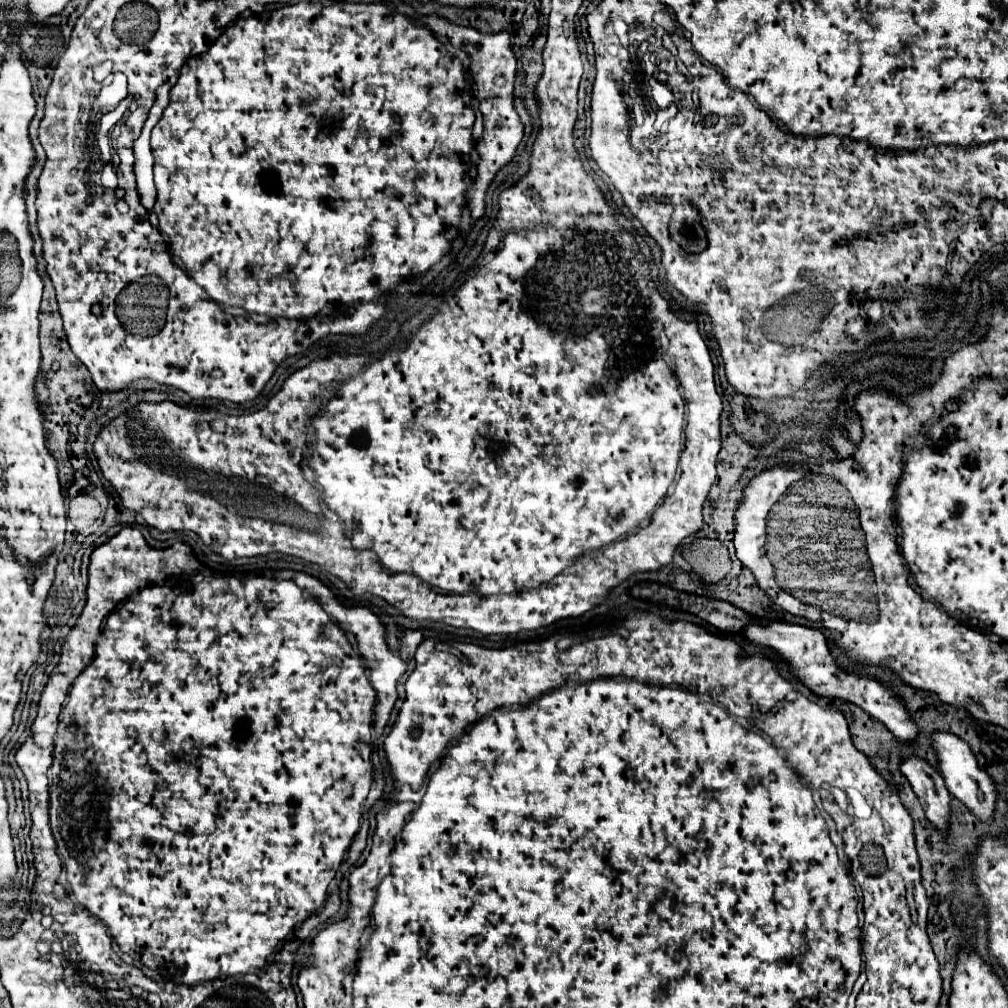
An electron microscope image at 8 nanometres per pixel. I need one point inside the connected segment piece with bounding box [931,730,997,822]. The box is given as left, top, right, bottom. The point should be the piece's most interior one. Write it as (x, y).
(965, 780)

